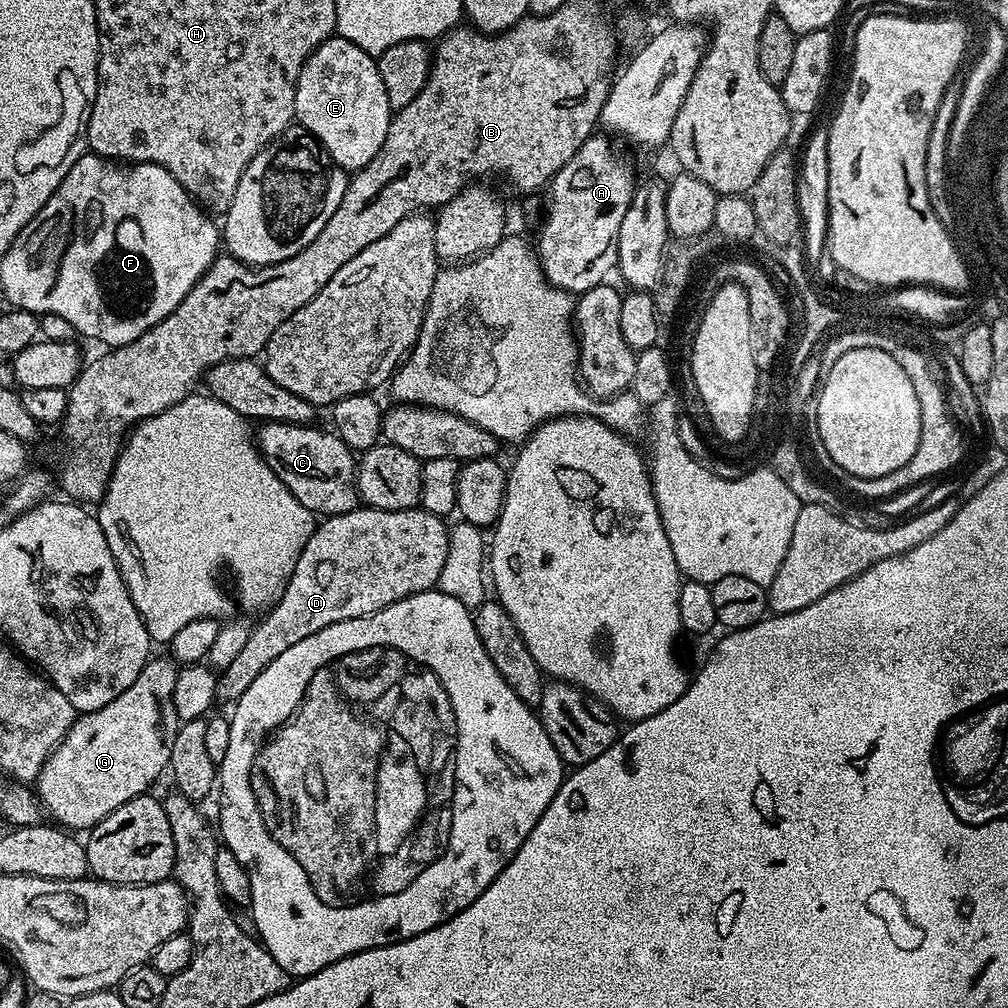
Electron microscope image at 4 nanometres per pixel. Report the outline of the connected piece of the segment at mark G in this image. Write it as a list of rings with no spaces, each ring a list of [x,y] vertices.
[[[171,658],[149,659],[148,665],[142,670],[142,674],[138,674],[130,690],[122,690],[122,694],[118,694],[114,702],[106,702],[102,710],[77,715],[66,738],[62,738],[60,745],[49,754],[34,781],[34,791],[39,797],[43,811],[49,812],[57,825],[68,830],[91,830],[95,824],[102,822],[102,818],[118,810],[118,806],[130,802],[135,796],[145,795],[151,789],[148,787],[163,772],[165,775],[170,765],[170,754],[174,750],[176,731],[182,723],[172,701],[177,671],[178,665]]]

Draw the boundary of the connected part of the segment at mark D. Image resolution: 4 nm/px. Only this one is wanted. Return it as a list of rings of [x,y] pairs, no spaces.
[[[357,506],[346,514],[338,514],[337,516],[321,519],[314,531],[312,531],[312,536],[306,542],[306,546],[290,574],[288,585],[284,587],[284,593],[278,597],[271,608],[267,609],[267,612],[263,615],[265,616],[264,620],[258,621],[256,628],[254,624],[246,638],[246,646],[242,646],[242,651],[235,656],[234,662],[230,662],[230,666],[226,666],[219,673],[216,680],[217,701],[223,702],[223,700],[228,700],[228,702],[235,702],[242,694],[246,694],[246,686],[250,686],[250,682],[254,682],[254,678],[258,678],[258,674],[262,674],[262,670],[266,670],[266,666],[270,666],[270,662],[274,662],[274,658],[278,658],[278,654],[282,654],[282,650],[290,650],[290,646],[294,646],[294,642],[302,642],[302,638],[310,638],[310,634],[318,634],[318,630],[322,630],[326,626],[334,626],[334,622],[346,622],[350,618],[369,616],[394,602],[398,602],[402,598],[435,589],[440,583],[442,566],[446,566],[449,531],[449,525],[441,517],[430,514],[426,509],[419,506],[407,508],[406,510],[382,510],[381,508]]]

